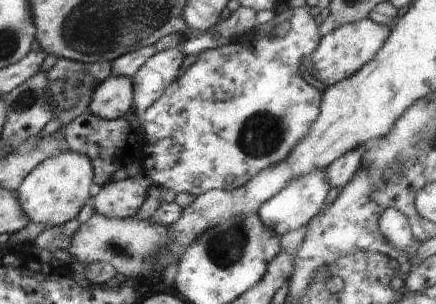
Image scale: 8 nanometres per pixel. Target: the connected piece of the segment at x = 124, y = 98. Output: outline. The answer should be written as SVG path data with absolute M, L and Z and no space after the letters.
M110 75L93 89L89 112L103 119L116 120L134 111L133 77Z

